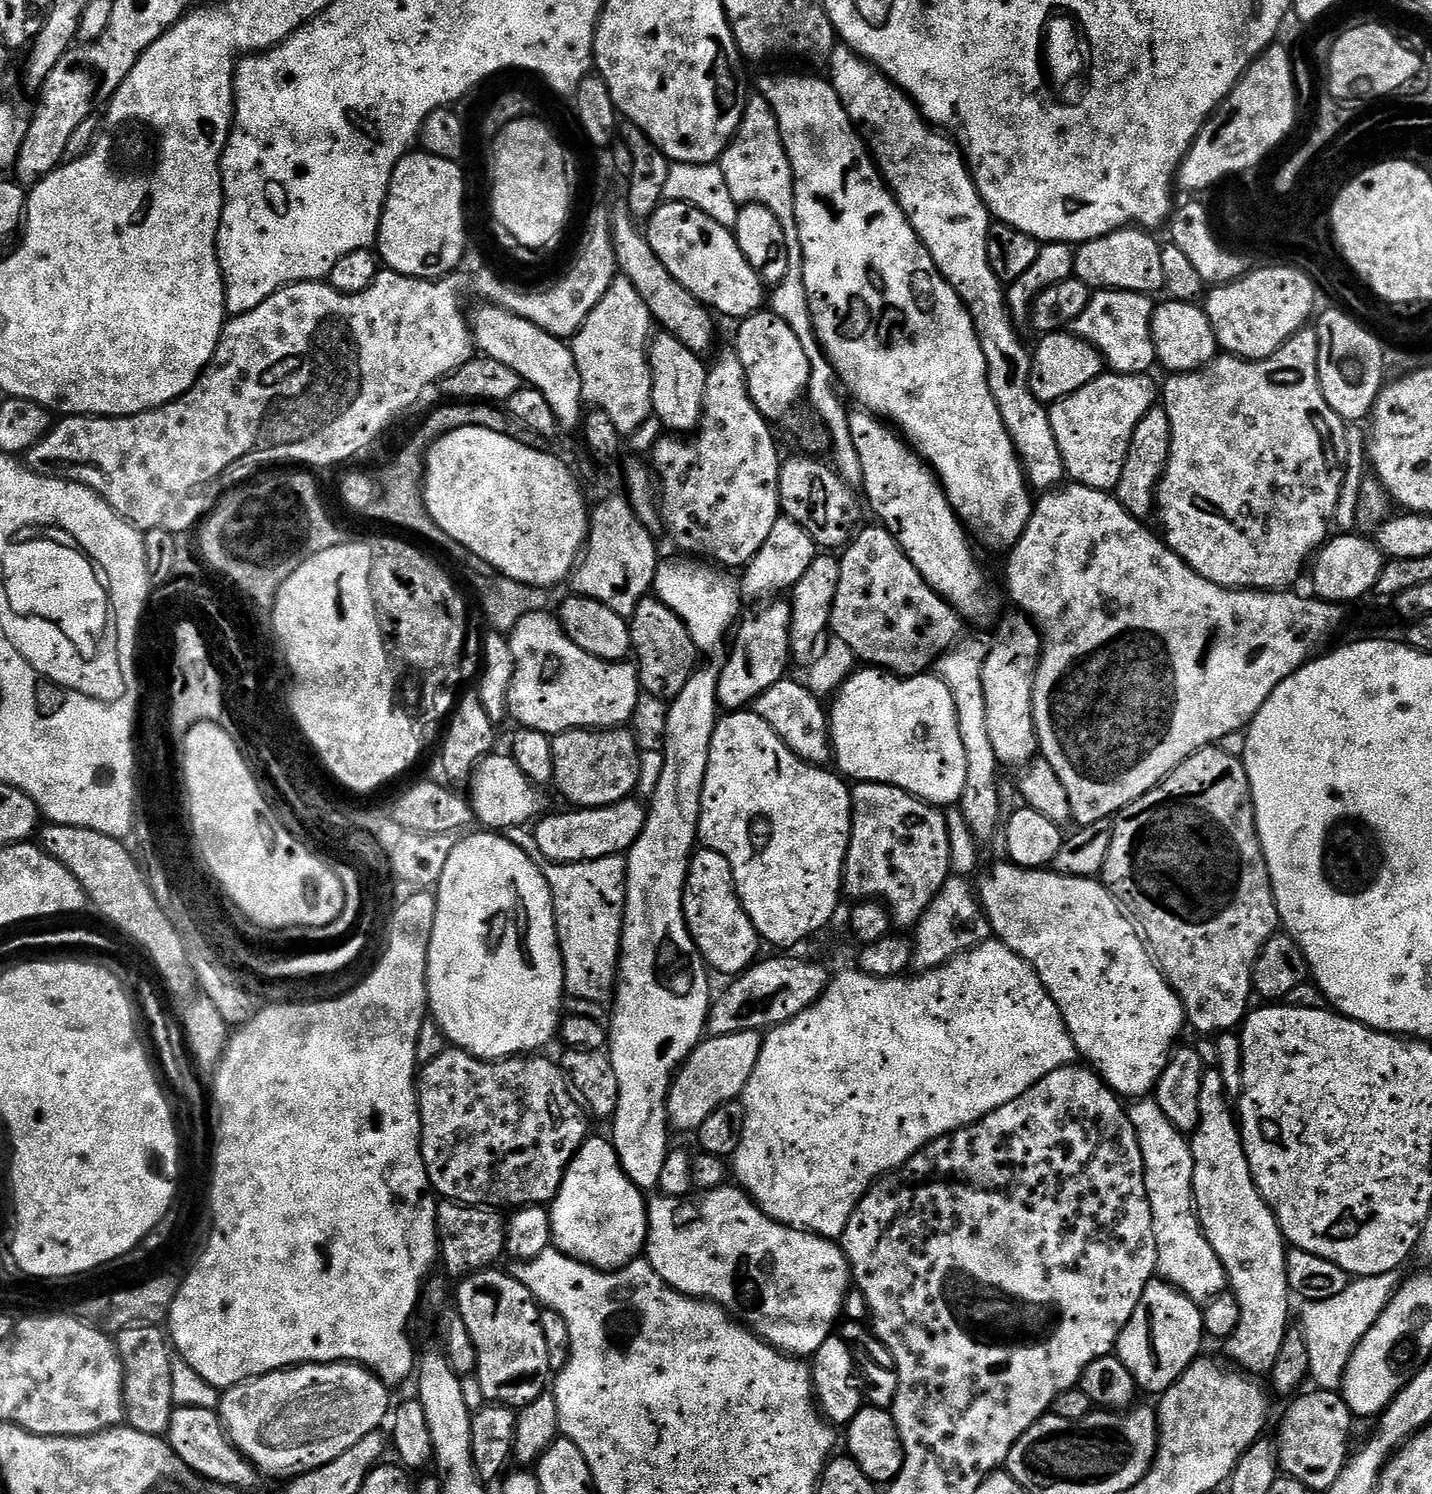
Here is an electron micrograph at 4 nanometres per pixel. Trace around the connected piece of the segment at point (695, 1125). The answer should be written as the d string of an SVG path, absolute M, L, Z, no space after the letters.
M739 1032L725 1036L709 1035L701 1040L688 1059L676 1069L668 1090L668 1120L680 1132L695 1133L718 1110L718 1106L739 1101L746 1082L754 1074L758 1054L764 1045L764 1036L758 1032Z

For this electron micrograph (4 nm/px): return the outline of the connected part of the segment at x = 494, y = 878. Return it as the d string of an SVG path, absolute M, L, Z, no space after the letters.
M479 830L473 836L465 835L450 851L445 869L434 888L436 917L428 947L428 1012L444 1032L444 1039L451 1047L461 1048L479 1060L508 1060L512 1056L536 1054L557 1035L562 1019L560 1007L566 1001L564 989L563 958L556 933L555 908L551 886L547 884L543 867L531 860L521 849L496 830Z

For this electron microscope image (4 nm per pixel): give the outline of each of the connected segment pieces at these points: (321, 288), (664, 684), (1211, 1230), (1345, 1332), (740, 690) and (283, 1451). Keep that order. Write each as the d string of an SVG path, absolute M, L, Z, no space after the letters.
M382 270L376 275L376 281L372 283L366 290L362 290L358 294L348 296L345 292L334 290L331 284L327 282L309 282L307 284L287 284L285 288L278 289L274 294L270 294L270 298L266 298L266 302L262 302L258 306L254 306L254 310L243 312L241 316L232 316L231 319L225 323L218 346L214 350L214 354L210 358L210 362L205 366L200 377L196 380L196 385L191 388L189 392L179 396L178 399L172 400L168 404L163 404L160 408L152 408L149 412L139 412L133 416L66 416L59 422L53 423L47 434L41 438L36 445L26 452L26 466L39 476L49 476L55 480L73 480L75 484L86 486L90 490L94 490L102 499L107 502L114 511L116 511L122 519L127 520L129 524L139 528L141 532L149 532L150 530L166 530L167 532L175 532L183 534L187 528L195 529L211 513L212 509L216 507L218 501L225 495L226 490L231 489L233 486L241 483L244 468L248 468L252 464L251 456L256 452L256 464L260 468L264 468L267 464L288 464L284 466L308 466L304 464L313 464L316 468L328 468L331 464L340 464L343 460L348 460L351 456L359 454L363 448L368 448L388 427L392 424L392 419L395 416L403 414L407 408L412 408L420 400L420 395L427 390L428 387L439 385L440 381L450 373L456 372L462 366L466 366L472 361L474 355L474 345L472 343L472 333L470 331L470 320L466 315L464 317L464 304L460 301L460 284L456 278L445 278L442 280L419 280L413 276L403 276L391 270Z
M645 598L638 602L634 614L630 617L634 663L638 669L641 689L652 696L674 698L686 686L686 682L698 667L696 643L690 638L688 627L655 598Z
M1208 1070L1204 1073L1204 1081L1200 1087L1200 1125L1190 1140L1190 1159L1194 1161L1194 1178L1192 1194L1197 1216L1204 1237L1210 1242L1214 1254L1224 1267L1224 1275L1230 1285L1231 1295L1236 1297L1236 1305L1240 1308L1240 1321L1232 1331L1228 1344L1228 1356L1233 1365L1239 1366L1245 1373L1271 1373L1275 1360L1282 1350L1284 1337L1289 1335L1288 1328L1288 1258L1284 1234L1276 1222L1276 1213L1268 1207L1256 1183L1252 1181L1252 1171L1244 1153L1244 1141L1240 1138L1237 1121L1228 1113L1224 1081L1219 1071Z
M1370 1276L1356 1278L1349 1283L1347 1290L1341 1296L1331 1301L1330 1306L1324 1312L1324 1316L1332 1324L1312 1324L1305 1332L1302 1332L1306 1341L1306 1351L1310 1361L1310 1380L1313 1380L1317 1389L1325 1392L1335 1392L1344 1380L1344 1371L1362 1338L1374 1326L1374 1322L1384 1312L1386 1295L1394 1288L1393 1277Z
M776 598L761 603L757 608L760 609L753 616L745 615L739 621L734 632L737 644L733 648L731 645L720 670L716 698L721 709L744 710L755 705L759 696L770 690L774 682L785 679L787 672L784 671L790 665L792 643L788 631L792 625L791 603L787 599Z
M302 1364L291 1368L281 1368L278 1372L268 1372L264 1376L256 1376L253 1380L247 1380L241 1384L235 1384L232 1388L223 1389L220 1400L220 1408L218 1407L218 1415L221 1424L228 1437L232 1439L233 1446L254 1465L261 1477L268 1476L288 1476L284 1478L295 1478L303 1476L305 1472L313 1472L315 1468L321 1468L327 1464L333 1464L342 1454L346 1454L346 1450L350 1450L350 1446L354 1446L362 1438L366 1438L366 1434L377 1431L381 1427L380 1423L384 1419L386 1421L390 1416L390 1406L388 1408L388 1392L389 1385L381 1382L380 1377L372 1372L369 1368L365 1368L362 1364Z

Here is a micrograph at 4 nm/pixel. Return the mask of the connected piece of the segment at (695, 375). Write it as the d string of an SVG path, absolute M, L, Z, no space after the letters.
M656 334L651 337L648 368L652 371L652 411L655 419L660 419L672 431L669 433L692 434L701 427L708 368L700 360L703 359L697 353L682 346L673 336Z

